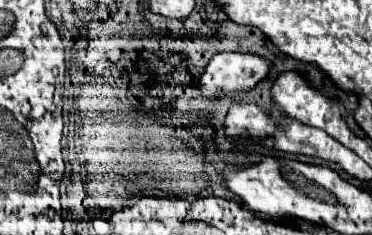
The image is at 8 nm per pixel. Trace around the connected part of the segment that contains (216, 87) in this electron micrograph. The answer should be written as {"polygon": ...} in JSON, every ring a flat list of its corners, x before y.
{"polygon":[[219,52,205,66,199,84,205,88,201,96,229,94,235,90,253,88,257,82,265,80,271,70,271,60,259,54,243,52]]}

